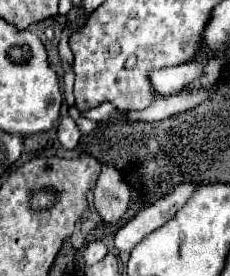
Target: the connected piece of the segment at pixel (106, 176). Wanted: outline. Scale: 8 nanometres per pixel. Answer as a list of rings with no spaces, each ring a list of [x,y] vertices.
[[[102,166],[102,172],[94,188],[94,206],[100,218],[106,224],[118,222],[128,208],[128,200],[130,200],[130,190],[122,174],[114,166]]]

